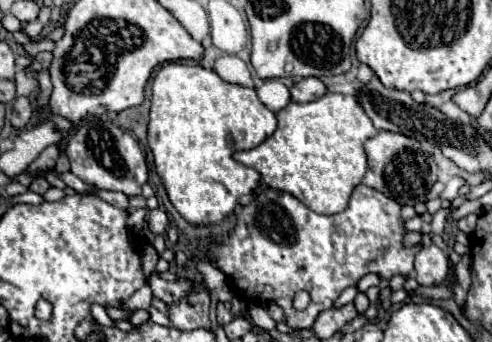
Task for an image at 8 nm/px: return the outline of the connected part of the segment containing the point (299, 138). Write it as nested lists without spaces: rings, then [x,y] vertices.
[[[326,93],[312,103],[290,103],[276,117],[276,131],[258,147],[236,151],[234,159],[256,169],[268,187],[294,195],[316,213],[344,211],[352,189],[362,181],[368,167],[362,145],[378,133],[356,97]]]

